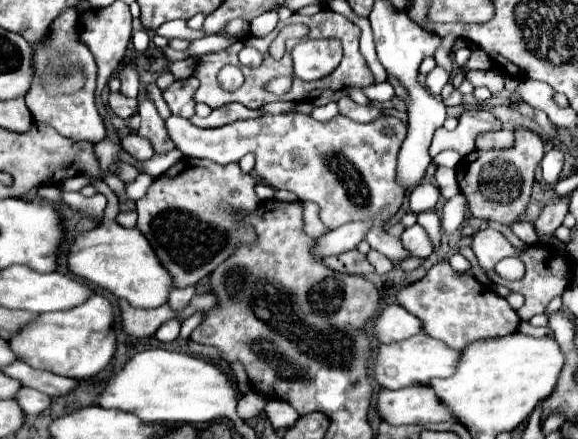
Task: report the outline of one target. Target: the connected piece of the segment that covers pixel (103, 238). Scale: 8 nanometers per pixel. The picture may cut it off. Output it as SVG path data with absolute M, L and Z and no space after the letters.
M83 174L89 178L91 185L107 197L108 203L104 211L104 221L90 231L78 233L72 243L70 251L66 255L68 259L68 271L76 277L86 279L88 283L102 287L110 291L112 295L126 299L132 307L140 309L154 309L158 305L164 305L168 301L168 289L172 287L172 277L162 269L158 257L154 257L154 251L150 249L150 243L138 229L126 229L116 223L116 216L120 211L118 197L101 179L96 179Z

